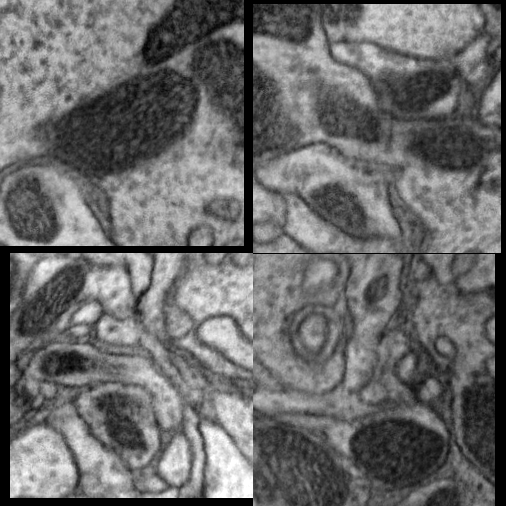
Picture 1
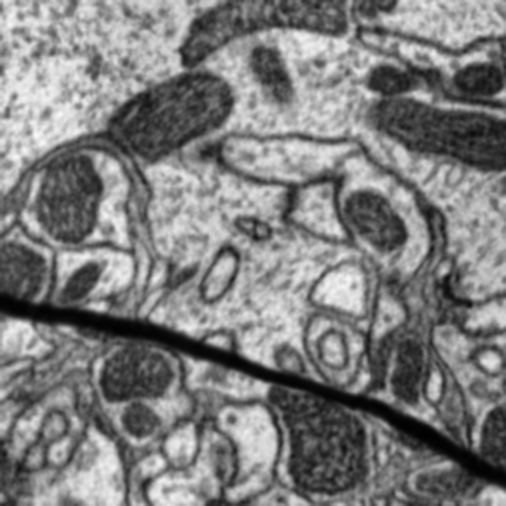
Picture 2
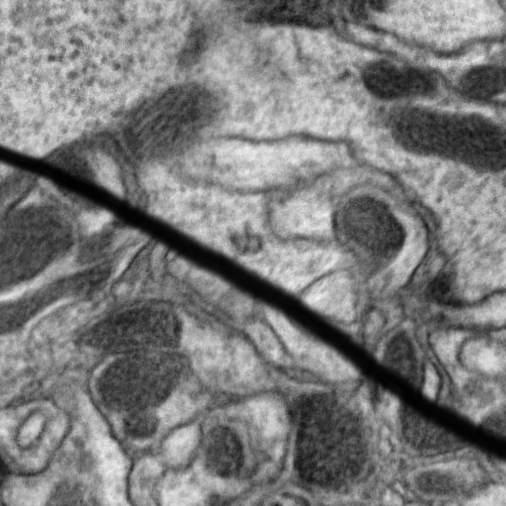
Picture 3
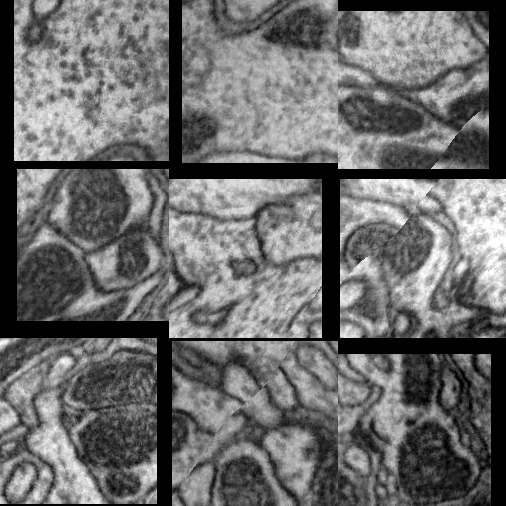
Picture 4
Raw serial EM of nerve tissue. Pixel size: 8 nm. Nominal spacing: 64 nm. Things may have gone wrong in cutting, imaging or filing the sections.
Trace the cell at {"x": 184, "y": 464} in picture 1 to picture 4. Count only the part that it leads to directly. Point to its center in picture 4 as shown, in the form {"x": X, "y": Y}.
{"x": 196, "y": 487}

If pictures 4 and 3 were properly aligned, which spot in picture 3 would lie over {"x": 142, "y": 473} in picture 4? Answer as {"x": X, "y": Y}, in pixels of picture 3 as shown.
{"x": 157, "y": 420}

